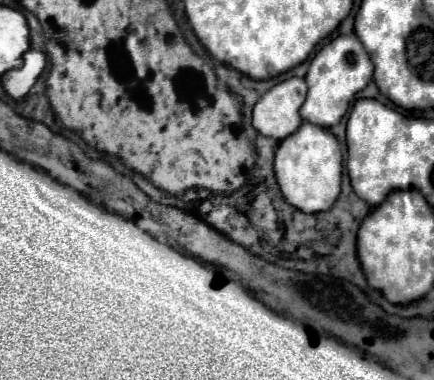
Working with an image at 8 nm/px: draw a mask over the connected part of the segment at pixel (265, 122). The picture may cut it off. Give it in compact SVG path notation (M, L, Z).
M290 77L274 85L254 105L254 129L260 131L264 137L272 137L276 141L292 135L302 123L298 109L306 99L306 91L306 81L300 77Z

